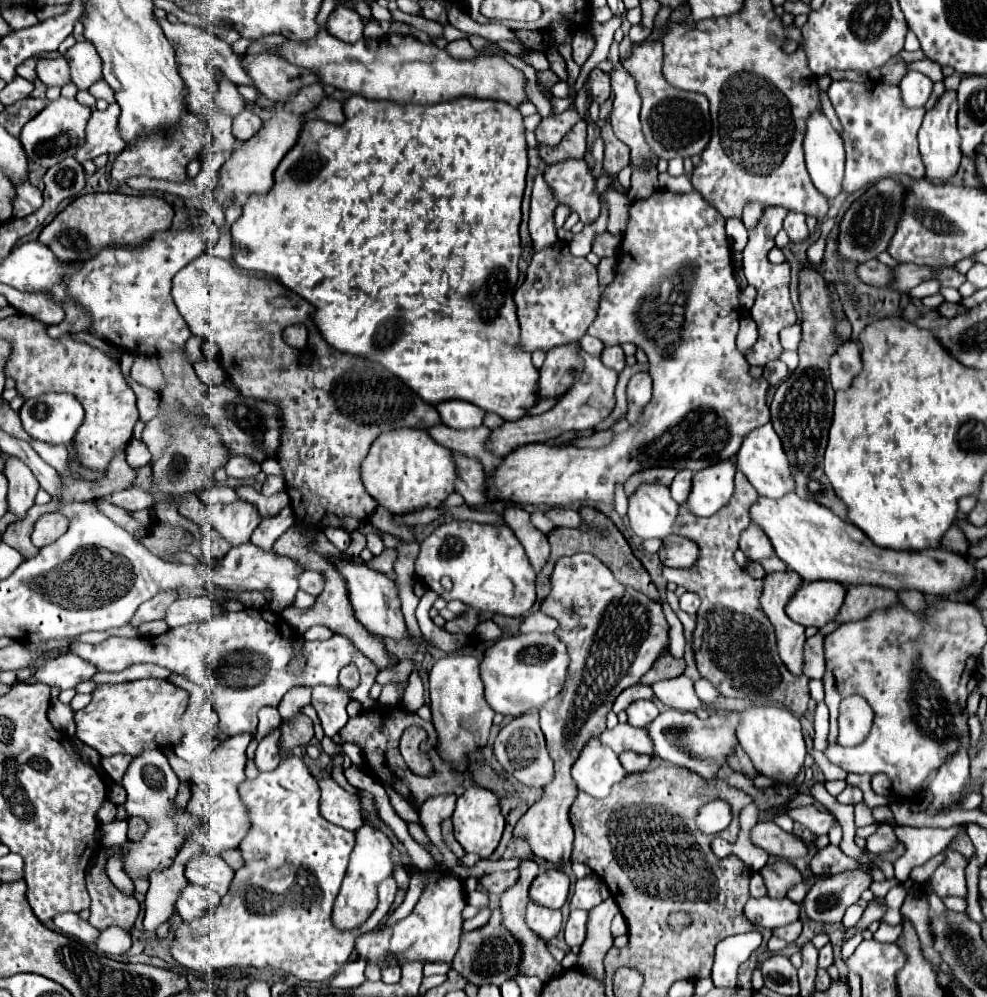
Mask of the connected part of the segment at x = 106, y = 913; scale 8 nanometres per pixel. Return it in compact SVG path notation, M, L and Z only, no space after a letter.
M101 851L87 869L87 891L91 897L89 923L99 931L115 925L129 933L139 915L139 903L135 897L125 897L113 887L113 883L107 879L105 863L107 853Z

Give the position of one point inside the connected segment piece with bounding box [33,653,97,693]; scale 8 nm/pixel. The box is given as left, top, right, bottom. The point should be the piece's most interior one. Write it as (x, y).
(64, 672)

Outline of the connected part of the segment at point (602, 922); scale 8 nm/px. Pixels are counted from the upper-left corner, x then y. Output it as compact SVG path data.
M611 897L589 911L587 939L579 951L577 965L585 973L599 977L599 981L603 981L603 957L607 949L611 949L613 945L613 935L609 931L609 925L611 925L611 919L617 915L617 911L619 907Z

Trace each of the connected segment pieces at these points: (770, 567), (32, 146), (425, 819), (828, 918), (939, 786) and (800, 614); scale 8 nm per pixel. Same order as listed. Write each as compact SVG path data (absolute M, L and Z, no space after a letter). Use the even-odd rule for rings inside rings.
M771 555L771 557L765 559L765 561L761 559L759 563L763 565L763 569L765 569L767 573L771 573L771 571L785 571L785 567L787 567L787 565L777 557L777 555Z
M59 97L57 101L51 101L37 117L33 117L23 127L23 131L19 135L19 141L21 141L29 161L39 163L41 167L49 169L51 165L55 165L67 157L73 157L77 153L77 147L85 143L85 127L87 127L89 115L91 115L91 109L81 105L75 99Z
M441 795L441 797L431 797L427 799L421 807L419 807L419 821L427 833L427 837L433 841L433 845L441 851L443 855L443 863L453 869L459 865L455 853L451 849L447 849L443 837L441 837L441 821L449 819L453 815L455 809L455 795Z
M863 867L829 875L811 887L803 901L805 911L813 921L839 923L845 909L857 903L871 883L871 873Z
M959 747L957 753L945 763L941 765L935 781L931 783L931 791L933 791L933 805L929 807L931 815L937 815L939 809L943 807L943 803L951 803L953 797L959 795L961 785L965 785L965 779L969 777L969 755L967 755L967 747Z
M811 581L793 595L787 605L787 615L805 627L821 629L833 621L845 601L847 587L829 581Z

